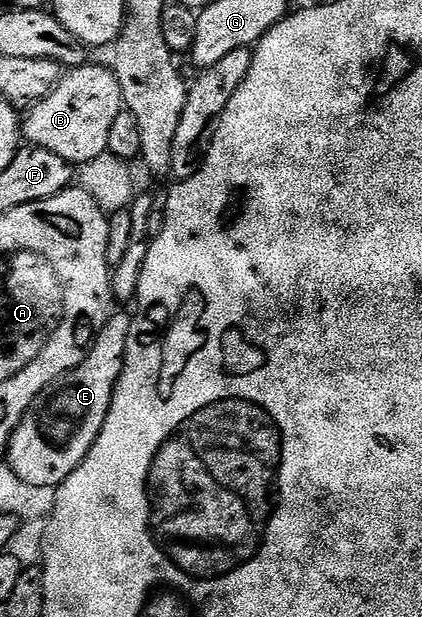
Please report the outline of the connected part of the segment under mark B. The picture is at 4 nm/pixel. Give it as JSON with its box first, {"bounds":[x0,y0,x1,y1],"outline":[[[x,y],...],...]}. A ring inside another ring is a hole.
{"bounds":[22,62,125,166],"outline":[[[89,62],[65,71],[63,80],[46,98],[27,109],[22,120],[22,136],[31,147],[50,150],[58,158],[79,166],[108,150],[114,118],[125,111],[122,86],[111,67]]]}

